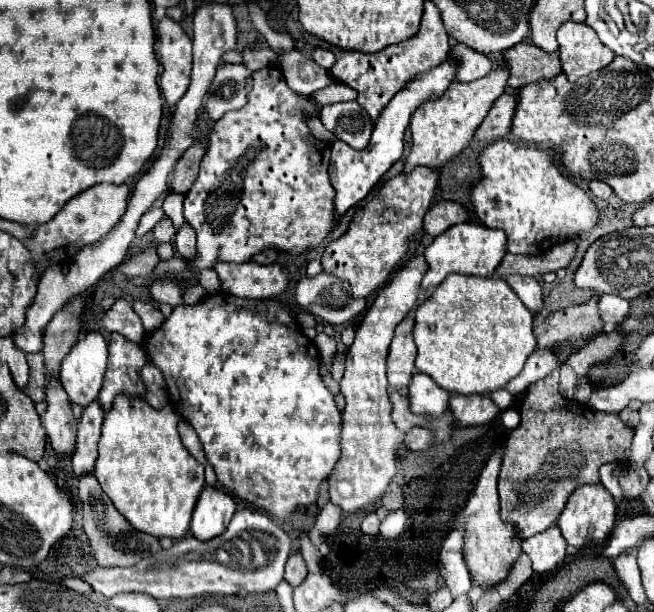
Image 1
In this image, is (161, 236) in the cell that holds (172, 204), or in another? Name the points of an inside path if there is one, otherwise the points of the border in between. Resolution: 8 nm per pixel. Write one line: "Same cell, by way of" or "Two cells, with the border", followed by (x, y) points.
Two cells, with the border (165, 217), (170, 218), (171, 223), (174, 225), (174, 228), (177, 231)

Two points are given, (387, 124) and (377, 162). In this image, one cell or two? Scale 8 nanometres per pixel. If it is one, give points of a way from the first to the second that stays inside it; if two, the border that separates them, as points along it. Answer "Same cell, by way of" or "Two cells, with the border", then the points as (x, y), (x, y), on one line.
Same cell, by way of (379, 155)

